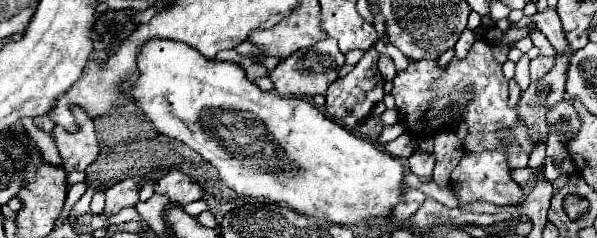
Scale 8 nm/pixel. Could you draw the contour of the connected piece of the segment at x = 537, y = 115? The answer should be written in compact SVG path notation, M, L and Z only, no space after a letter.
M556 56L556 66L538 82L532 82L526 92L522 92L518 102L518 114L528 122L528 128L532 130L532 140L546 142L546 122L544 114L548 106L562 100L564 94L564 72L566 72L568 58Z

